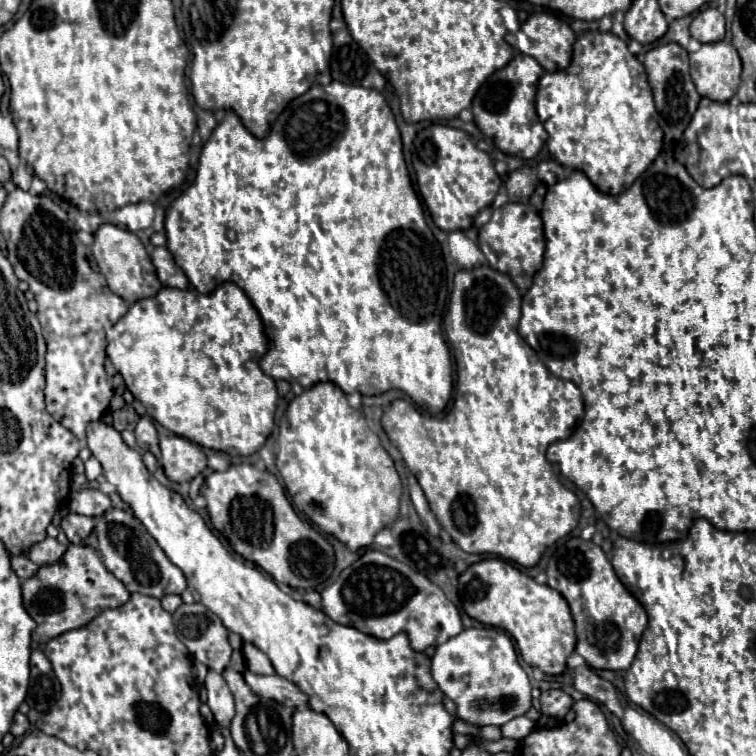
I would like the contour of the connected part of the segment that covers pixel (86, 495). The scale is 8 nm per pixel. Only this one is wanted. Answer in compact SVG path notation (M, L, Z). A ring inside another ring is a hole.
M85 488L85 490L73 492L69 498L69 510L81 516L99 518L109 508L111 508L109 496L99 492L97 488Z

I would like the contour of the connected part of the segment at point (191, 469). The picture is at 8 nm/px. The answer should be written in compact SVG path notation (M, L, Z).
M181 436L161 440L161 466L173 482L189 482L207 468L207 458L199 444Z

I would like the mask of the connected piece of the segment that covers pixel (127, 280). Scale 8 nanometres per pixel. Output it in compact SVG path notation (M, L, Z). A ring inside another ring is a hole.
M101 224L99 230L95 232L95 244L91 250L97 260L99 270L107 278L111 292L121 296L127 304L133 304L141 298L155 296L161 290L161 282L155 276L155 266L151 264L151 258L149 258L145 246L133 232L113 226L113 224Z

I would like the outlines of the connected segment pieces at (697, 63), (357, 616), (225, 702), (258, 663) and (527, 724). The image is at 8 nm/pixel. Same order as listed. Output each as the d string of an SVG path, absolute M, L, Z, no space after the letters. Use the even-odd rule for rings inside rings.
M703 44L699 52L689 54L689 62L693 84L701 96L715 102L727 102L735 96L742 63L731 44Z
M367 550L339 576L341 578L323 592L321 604L323 612L327 612L335 622L351 624L361 632L379 638L407 632L411 646L417 652L423 652L429 646L439 646L463 630L459 610L437 584L379 550Z
M209 670L207 678L205 678L205 688L207 688L207 704L215 716L215 722L223 728L231 726L231 720L235 716L235 704L233 704L233 696L227 688L227 682L223 680L223 676L215 670Z
M243 644L243 656L245 656L245 664L247 670L255 672L255 674L273 674L273 664L271 660L259 652L259 648L255 648L253 644Z
M517 716L517 718L513 718L513 720L509 720L507 724L501 726L501 734L505 738L523 740L533 728L535 728L535 722L531 722L527 716Z

